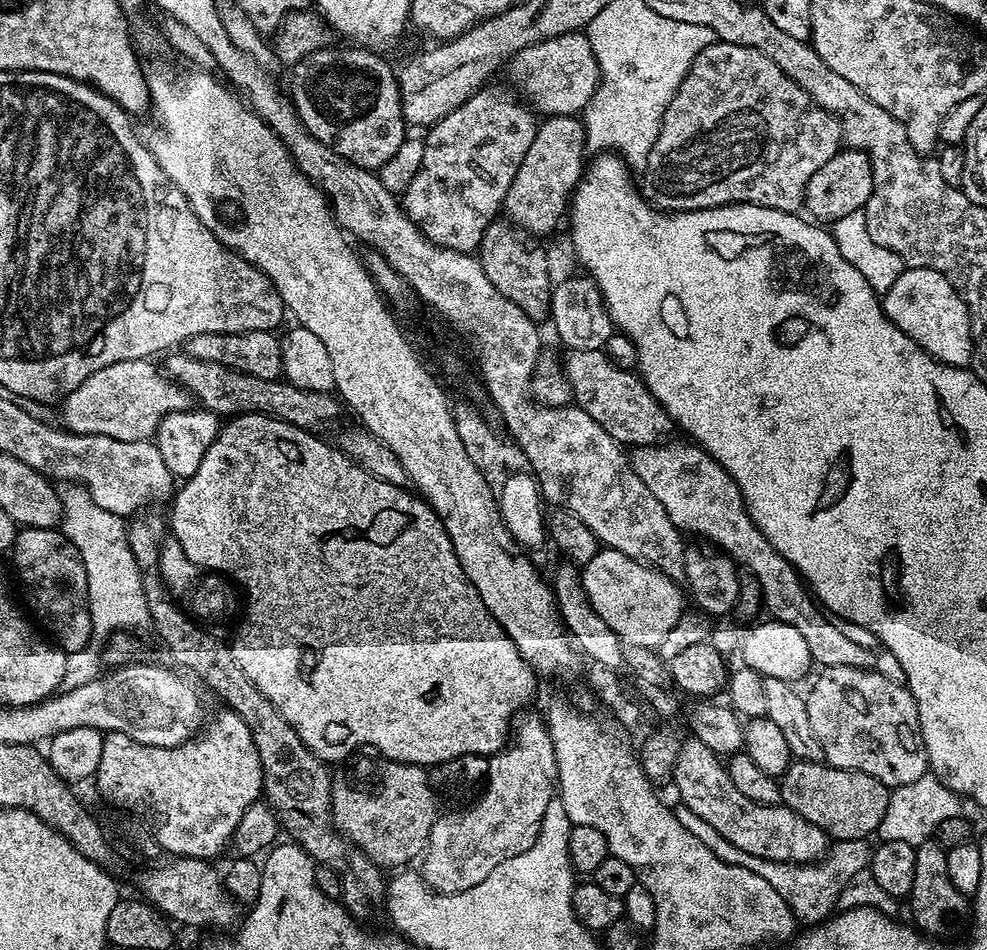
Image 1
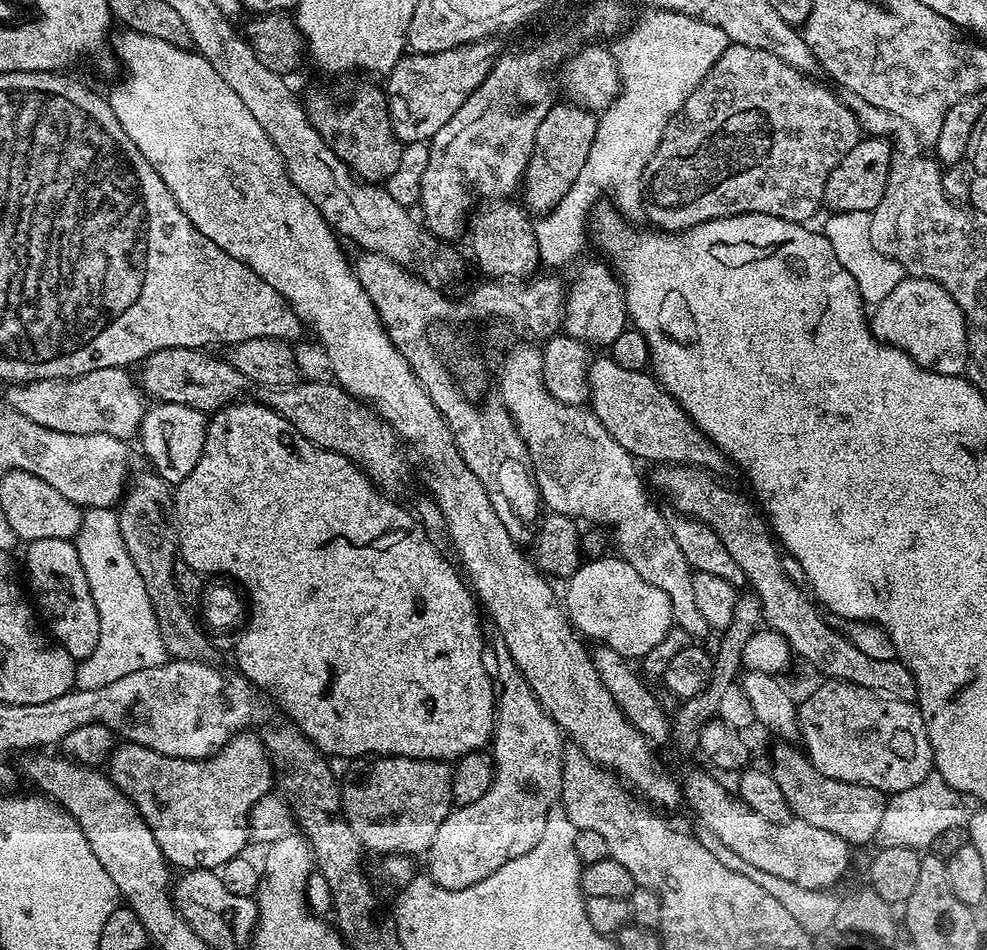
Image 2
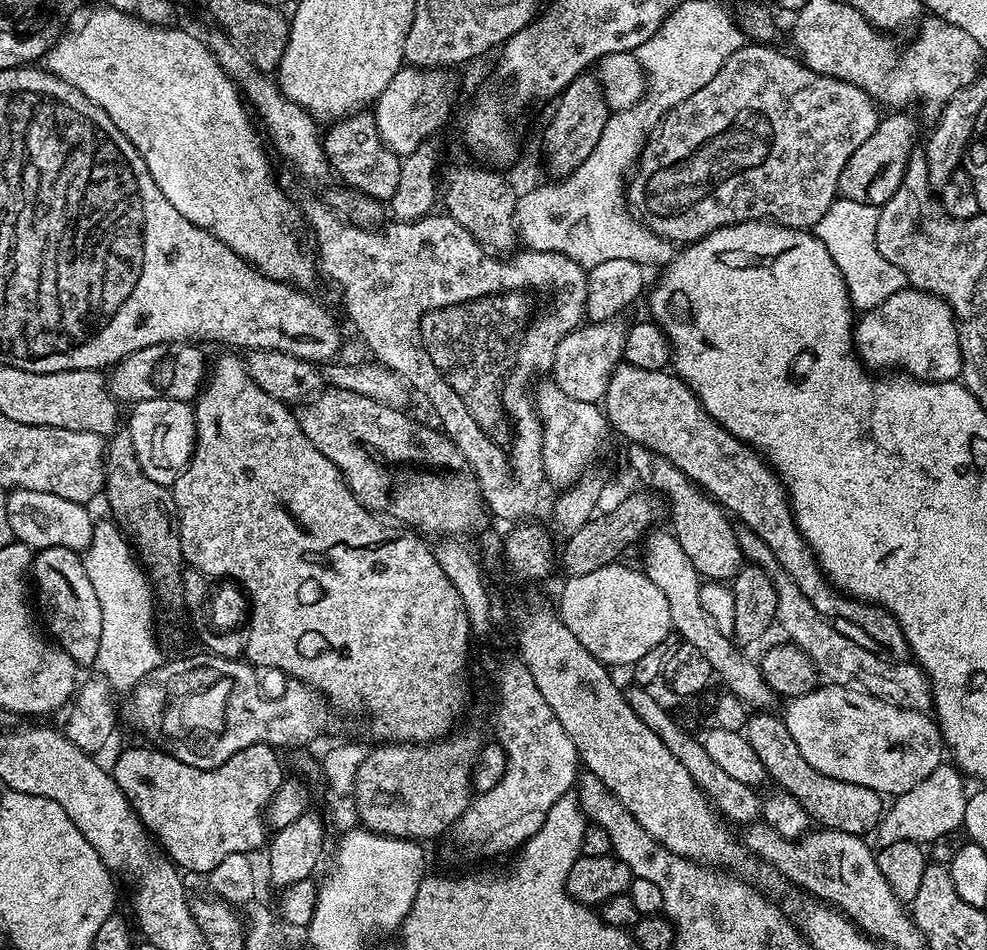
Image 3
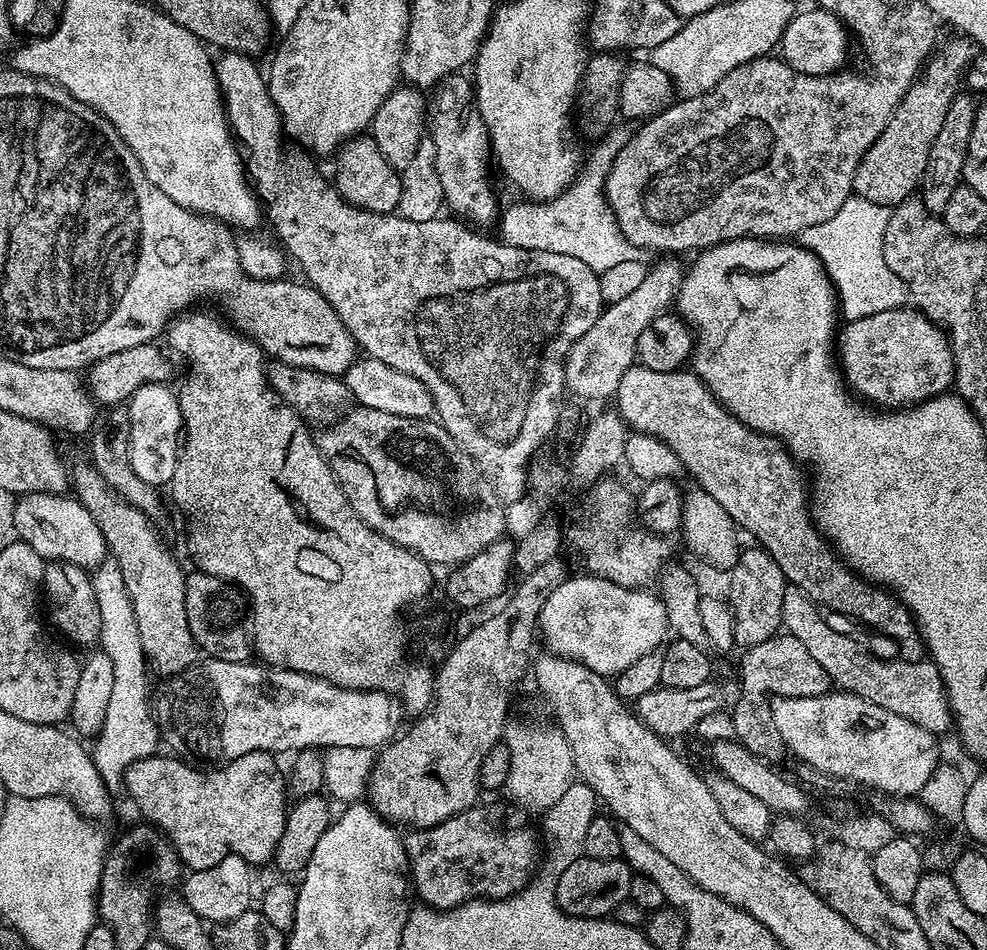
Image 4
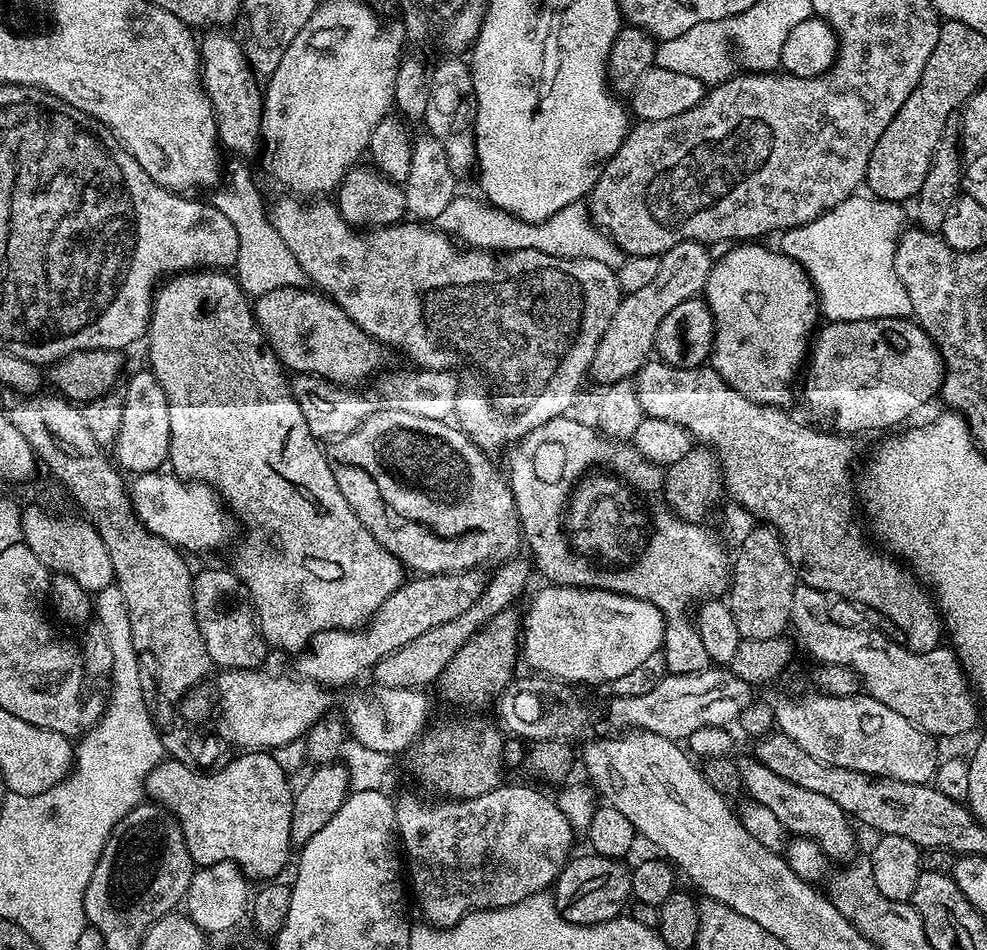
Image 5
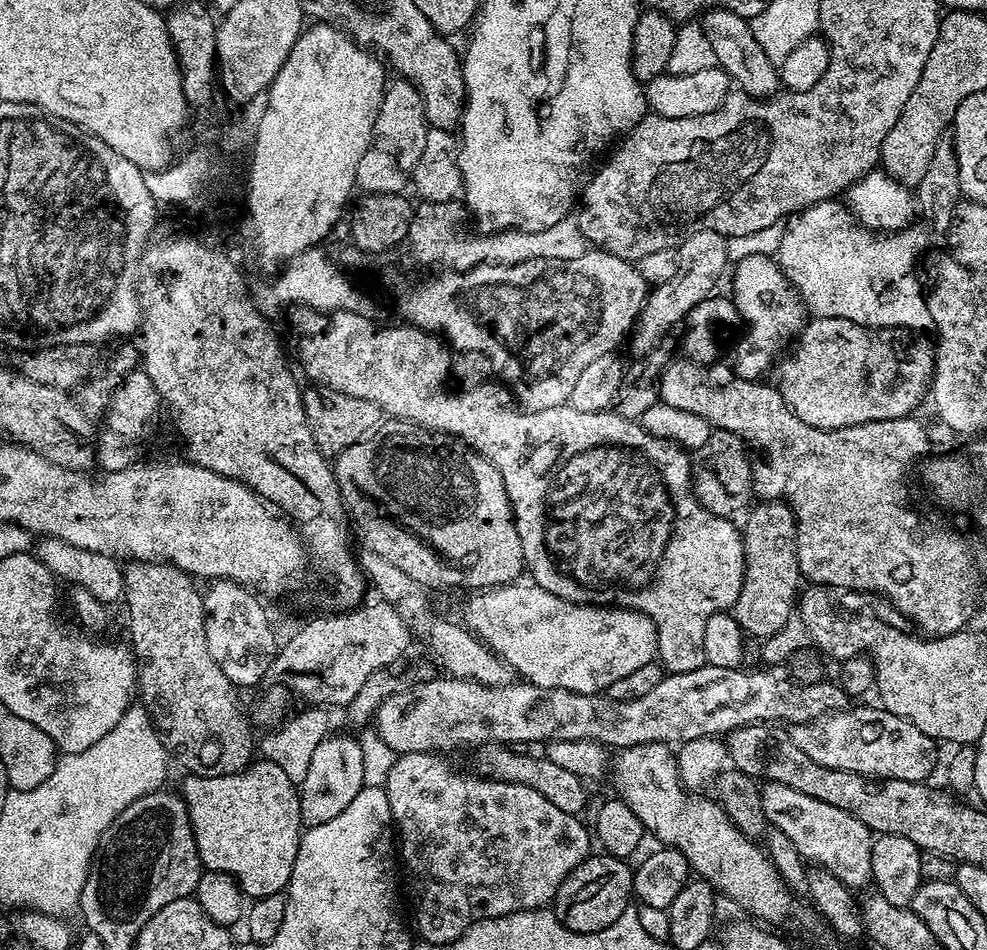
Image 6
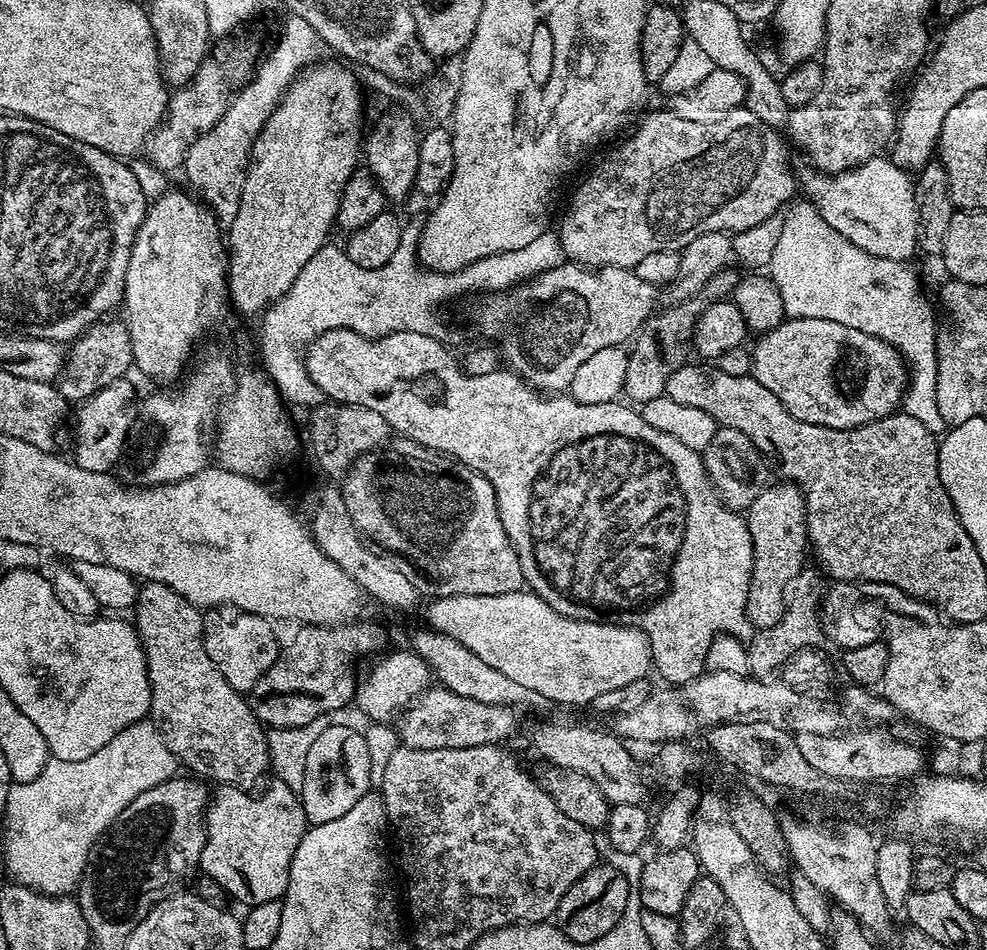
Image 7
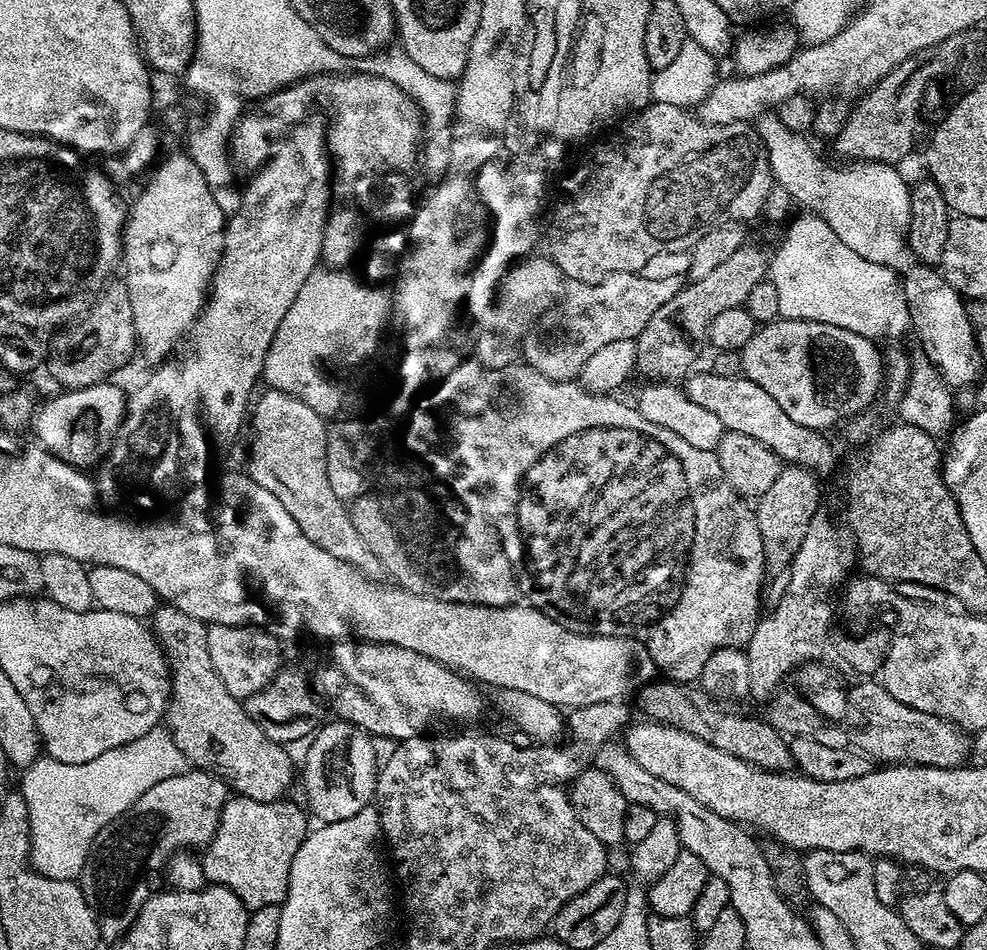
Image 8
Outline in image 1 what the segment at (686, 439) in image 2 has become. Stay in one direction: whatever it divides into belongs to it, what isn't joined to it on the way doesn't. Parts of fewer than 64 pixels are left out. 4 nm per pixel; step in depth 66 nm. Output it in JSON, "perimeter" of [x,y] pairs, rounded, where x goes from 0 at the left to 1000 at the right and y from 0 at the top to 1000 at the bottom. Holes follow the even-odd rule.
{"perimeter":[[[611,368],[576,369],[570,376],[571,396],[580,412],[583,428],[590,431],[618,461],[622,461],[629,469],[651,469],[668,467],[674,462],[677,454],[682,454],[681,441],[675,432],[659,415],[643,391],[622,385]]]}

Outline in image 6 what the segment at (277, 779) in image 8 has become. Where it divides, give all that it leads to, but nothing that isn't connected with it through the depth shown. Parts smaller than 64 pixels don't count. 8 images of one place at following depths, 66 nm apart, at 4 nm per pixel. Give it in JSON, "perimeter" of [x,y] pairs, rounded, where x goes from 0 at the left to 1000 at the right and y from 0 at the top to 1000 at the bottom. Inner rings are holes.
{"perimeter":[[[139,589],[137,592],[130,592],[125,595],[126,600],[126,625],[124,628],[124,636],[127,636],[128,639],[130,639],[130,665],[132,668],[134,668],[134,674],[132,673],[132,681],[139,694],[139,696],[144,697],[141,700],[140,703],[140,724],[143,729],[147,728],[148,732],[150,732],[150,738],[148,738],[148,744],[158,763],[159,771],[162,772],[167,787],[170,788],[171,793],[178,794],[178,792],[186,792],[186,796],[190,800],[195,800],[195,804],[197,807],[196,809],[203,811],[206,809],[208,814],[217,816],[217,817],[228,817],[229,815],[237,815],[238,813],[243,813],[246,811],[246,808],[251,807],[252,804],[256,803],[257,795],[255,796],[255,766],[256,763],[253,761],[251,763],[251,758],[249,755],[247,755],[247,749],[245,746],[243,746],[243,737],[239,732],[241,732],[241,725],[239,721],[235,720],[233,718],[233,714],[229,714],[229,709],[225,709],[225,705],[221,705],[221,697],[217,697],[217,693],[215,689],[213,689],[213,684],[209,684],[209,659],[207,658],[207,629],[204,623],[204,620],[201,618],[199,620],[200,612],[198,609],[195,609],[193,606],[190,606],[189,603],[186,603],[183,601],[182,598],[177,598],[175,594],[164,594],[161,592],[155,592],[152,589]]]}

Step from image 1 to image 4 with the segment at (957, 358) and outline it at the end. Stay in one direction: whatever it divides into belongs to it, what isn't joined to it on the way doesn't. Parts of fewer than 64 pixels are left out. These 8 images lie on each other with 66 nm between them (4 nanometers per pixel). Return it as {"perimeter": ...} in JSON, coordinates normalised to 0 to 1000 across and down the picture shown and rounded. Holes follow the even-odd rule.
{"perimeter":[[[924,322],[858,338],[849,349],[849,386],[856,405],[872,422],[892,432],[911,432],[955,417],[969,399],[956,346]]]}

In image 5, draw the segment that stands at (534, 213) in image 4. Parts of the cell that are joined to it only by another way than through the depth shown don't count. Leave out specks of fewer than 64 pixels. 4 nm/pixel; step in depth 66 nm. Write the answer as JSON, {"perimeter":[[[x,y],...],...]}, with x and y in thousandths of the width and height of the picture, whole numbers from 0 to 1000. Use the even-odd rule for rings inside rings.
{"perimeter":[[[470,204],[462,205],[456,217],[452,217],[448,225],[444,225],[444,229],[440,233],[441,239],[449,247],[461,251],[467,258],[475,257],[470,259],[478,263],[502,263],[504,266],[513,266],[532,261],[568,272],[582,274],[598,272],[602,276],[618,280],[621,284],[627,283],[634,273],[633,266],[600,235],[595,218],[591,214],[573,217],[565,221],[565,225],[561,225],[556,232],[550,232],[548,236],[532,236],[530,232],[523,231],[515,223],[491,217],[485,209],[483,211],[477,211]]]}

